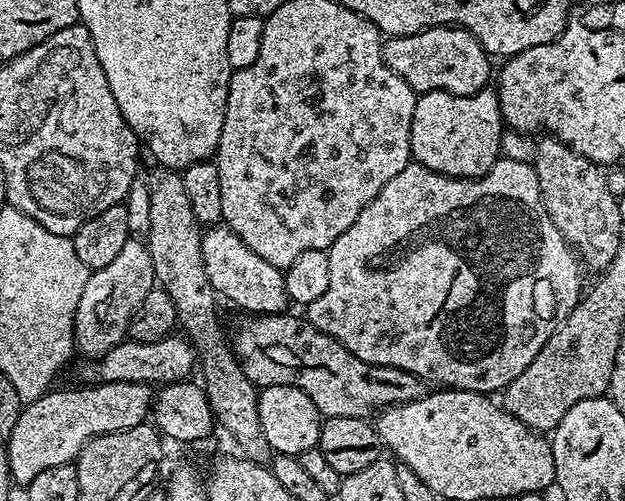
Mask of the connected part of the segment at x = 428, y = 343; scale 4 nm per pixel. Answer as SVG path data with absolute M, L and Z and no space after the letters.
M497 159L495 166L485 176L476 176L473 180L438 174L426 166L410 162L400 173L394 174L394 178L390 178L382 190L378 190L374 202L370 202L361 210L358 218L354 218L354 226L350 226L350 230L346 230L346 234L338 237L326 251L330 258L330 283L322 295L307 304L308 323L322 334L337 340L350 354L354 354L354 358L362 358L362 362L397 368L414 374L429 385L443 386L448 390L496 394L507 388L514 378L518 378L518 374L522 374L522 370L526 370L526 366L530 366L530 362L534 362L534 354L546 346L546 338L550 338L550 334L582 299L582 265L577 253L569 247L547 214L542 194L539 193L538 175L533 165L526 162Z

